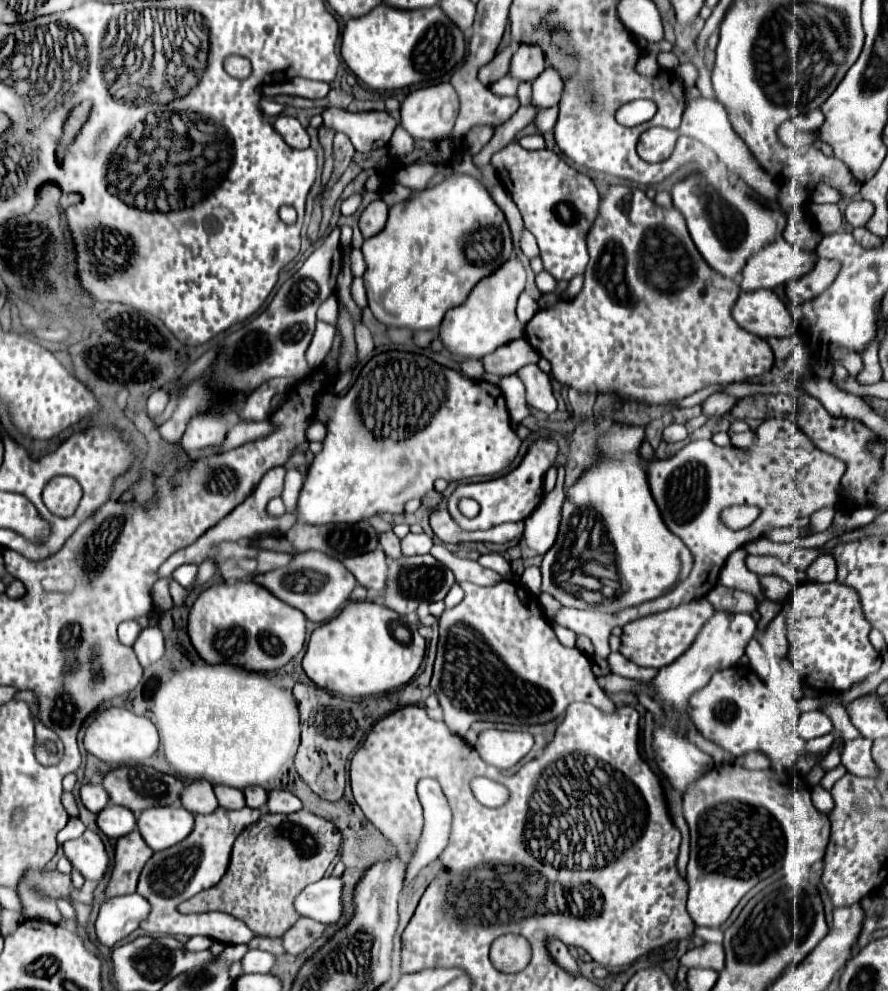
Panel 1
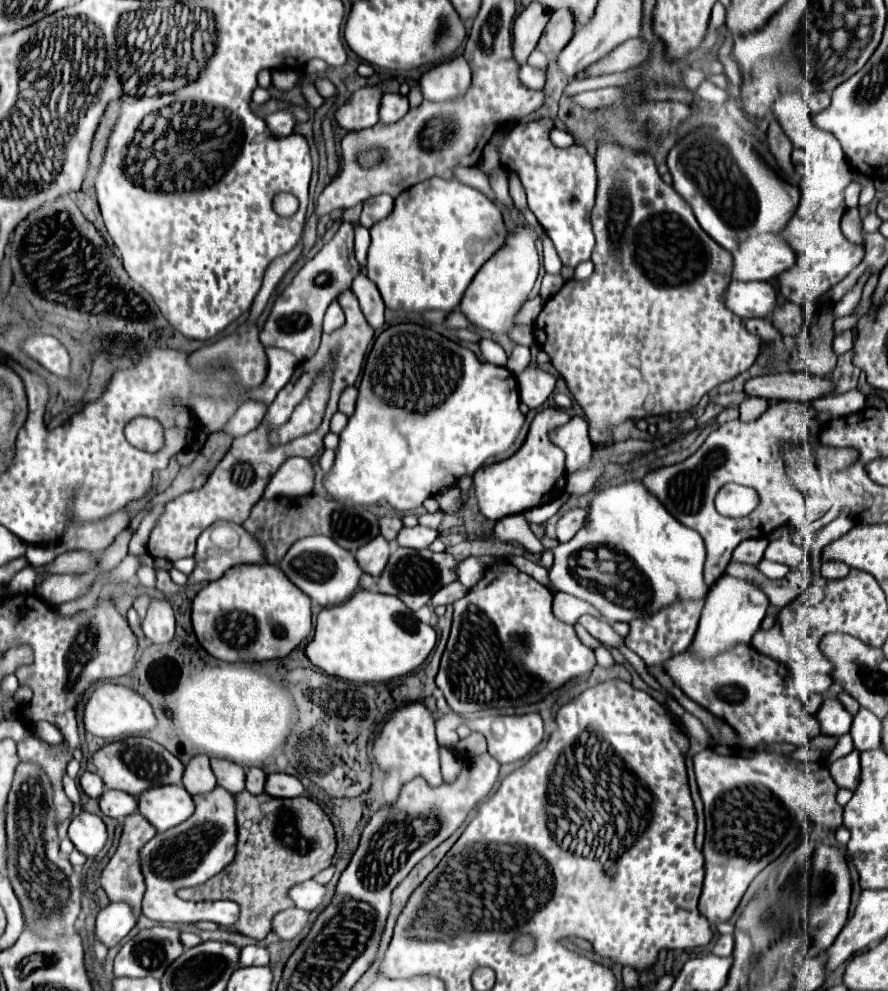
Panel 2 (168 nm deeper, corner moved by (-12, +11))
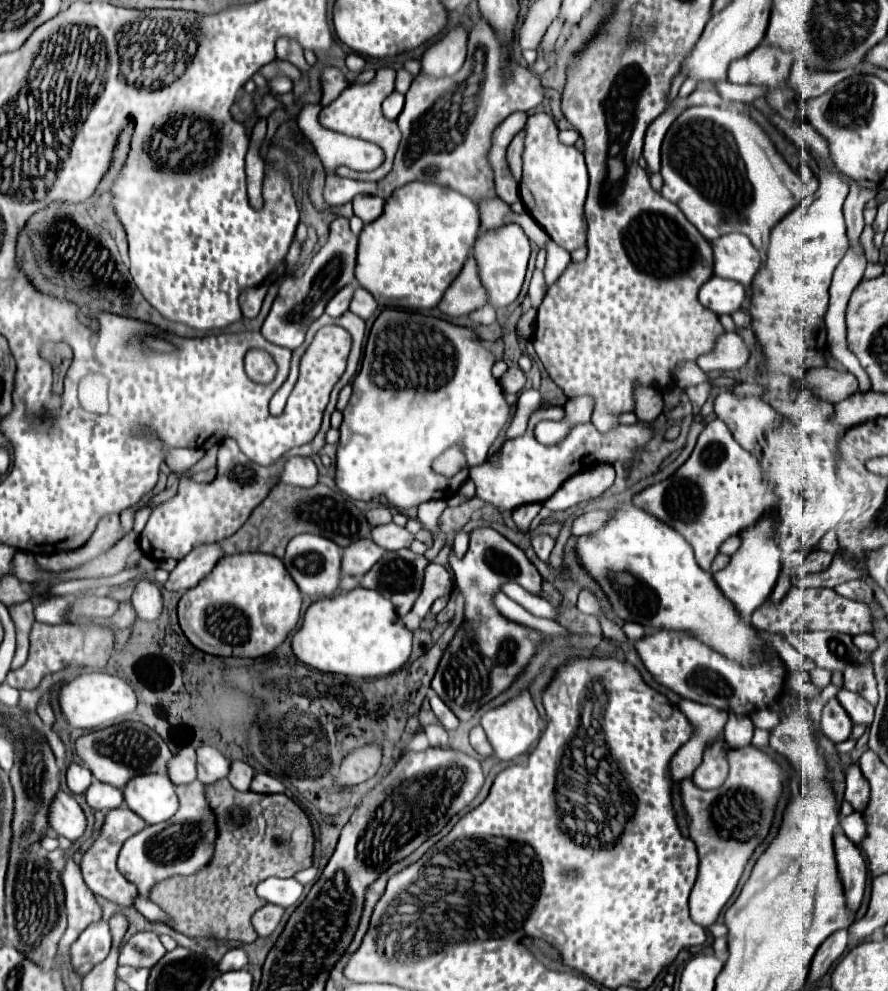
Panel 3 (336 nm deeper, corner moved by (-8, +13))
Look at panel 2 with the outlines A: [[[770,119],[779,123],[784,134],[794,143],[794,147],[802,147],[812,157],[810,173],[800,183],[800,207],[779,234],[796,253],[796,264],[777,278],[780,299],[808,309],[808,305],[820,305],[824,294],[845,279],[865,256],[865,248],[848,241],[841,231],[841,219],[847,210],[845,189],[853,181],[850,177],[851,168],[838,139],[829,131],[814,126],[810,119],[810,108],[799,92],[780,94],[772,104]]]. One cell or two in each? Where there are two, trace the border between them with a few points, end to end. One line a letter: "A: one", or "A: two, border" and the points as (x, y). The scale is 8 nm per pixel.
A: one

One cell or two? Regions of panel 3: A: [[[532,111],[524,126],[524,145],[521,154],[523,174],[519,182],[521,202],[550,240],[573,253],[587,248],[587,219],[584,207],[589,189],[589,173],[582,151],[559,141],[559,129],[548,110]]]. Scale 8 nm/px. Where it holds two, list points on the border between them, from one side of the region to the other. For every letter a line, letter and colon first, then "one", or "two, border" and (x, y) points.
A: one

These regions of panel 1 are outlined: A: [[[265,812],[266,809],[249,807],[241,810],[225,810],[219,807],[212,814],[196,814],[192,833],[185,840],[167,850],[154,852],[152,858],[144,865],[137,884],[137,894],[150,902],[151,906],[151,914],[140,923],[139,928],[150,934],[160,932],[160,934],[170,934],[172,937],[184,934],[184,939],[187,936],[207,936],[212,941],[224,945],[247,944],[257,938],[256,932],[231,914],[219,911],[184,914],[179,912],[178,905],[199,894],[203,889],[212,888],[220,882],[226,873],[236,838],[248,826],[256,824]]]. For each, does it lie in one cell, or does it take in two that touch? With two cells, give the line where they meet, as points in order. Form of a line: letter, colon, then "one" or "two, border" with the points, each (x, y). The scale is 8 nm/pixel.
A: one

